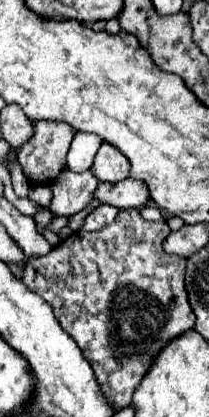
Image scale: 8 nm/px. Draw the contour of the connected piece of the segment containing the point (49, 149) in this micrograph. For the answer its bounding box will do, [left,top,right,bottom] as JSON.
[18,121,76,183]

